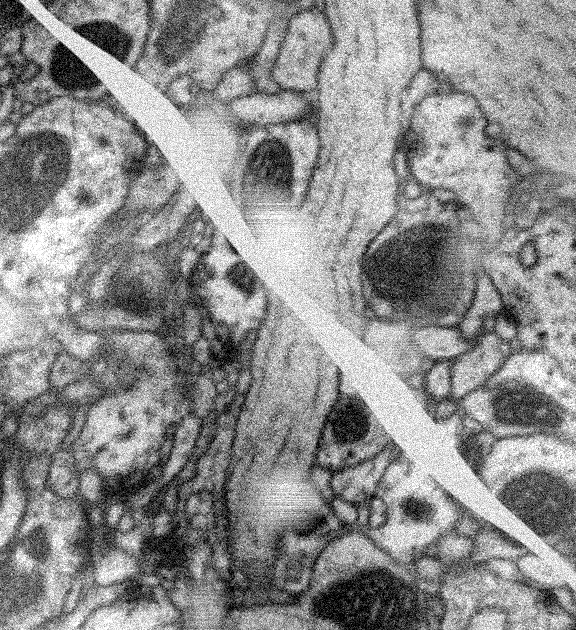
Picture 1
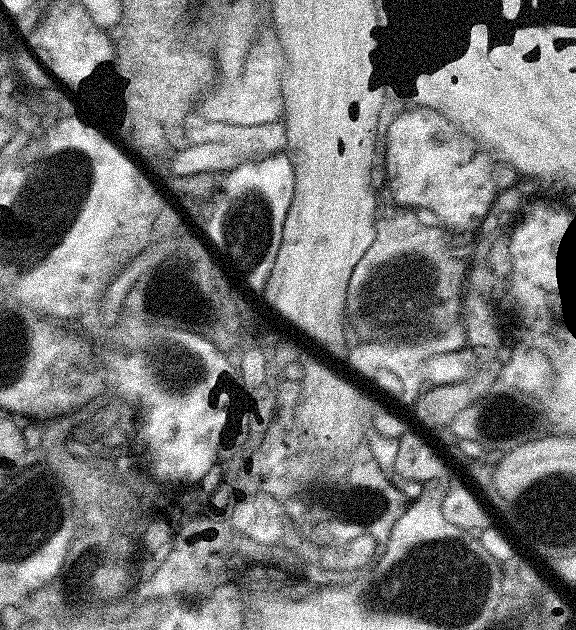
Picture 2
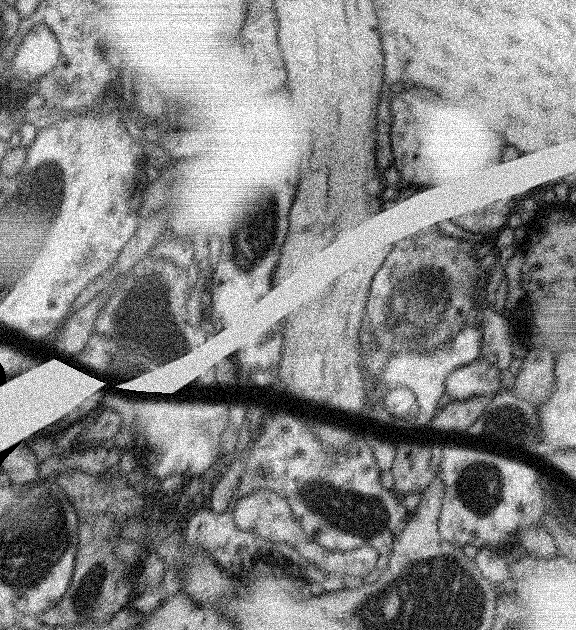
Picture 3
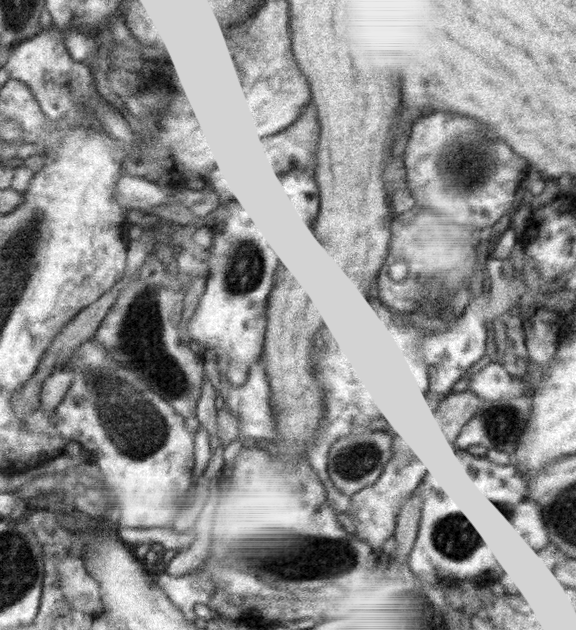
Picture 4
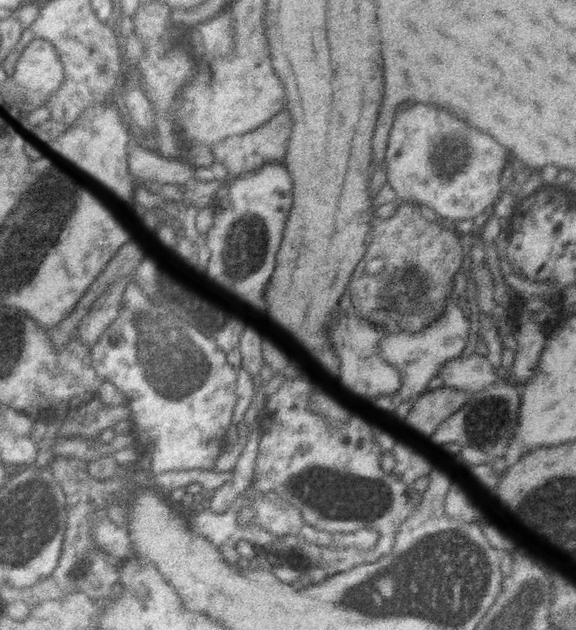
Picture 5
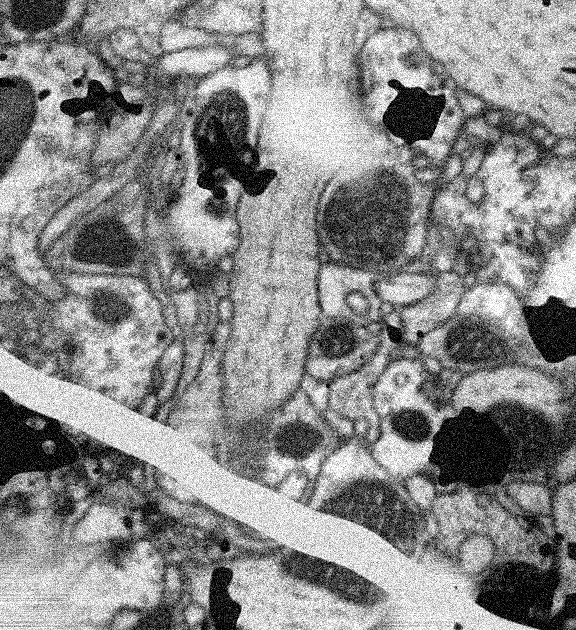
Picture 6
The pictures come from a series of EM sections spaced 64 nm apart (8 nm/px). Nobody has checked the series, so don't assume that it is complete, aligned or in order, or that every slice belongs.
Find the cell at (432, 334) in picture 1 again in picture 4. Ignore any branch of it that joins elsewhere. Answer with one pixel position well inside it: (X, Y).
(494, 383)

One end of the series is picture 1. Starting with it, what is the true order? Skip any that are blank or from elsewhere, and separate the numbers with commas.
1, 6, 2, 3, 5, 4

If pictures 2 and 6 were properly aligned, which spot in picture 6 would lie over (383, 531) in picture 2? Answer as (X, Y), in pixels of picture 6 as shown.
(315, 466)

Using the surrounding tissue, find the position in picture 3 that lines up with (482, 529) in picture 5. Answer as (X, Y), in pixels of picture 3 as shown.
(472, 558)

